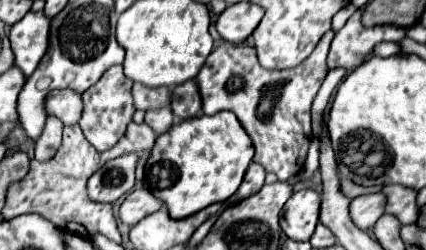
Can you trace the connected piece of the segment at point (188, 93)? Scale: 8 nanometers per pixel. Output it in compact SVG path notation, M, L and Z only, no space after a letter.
M186 81L178 87L172 89L172 103L170 103L172 111L177 121L183 121L190 119L190 117L196 117L202 113L202 99L200 99L200 93L198 93L198 87L196 87L196 81Z

